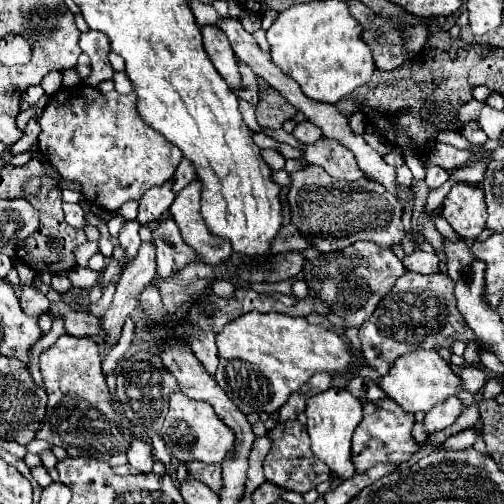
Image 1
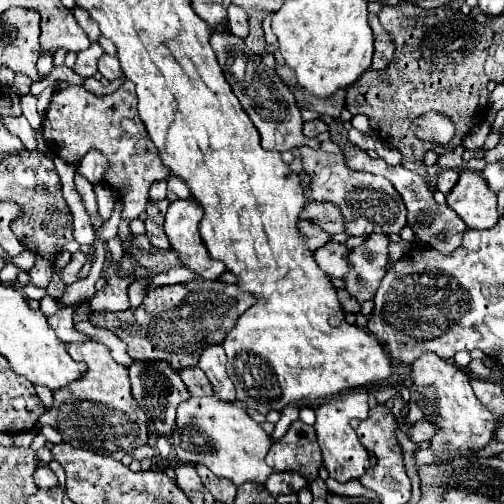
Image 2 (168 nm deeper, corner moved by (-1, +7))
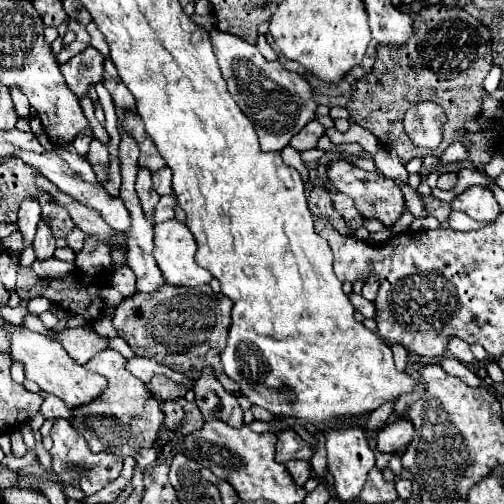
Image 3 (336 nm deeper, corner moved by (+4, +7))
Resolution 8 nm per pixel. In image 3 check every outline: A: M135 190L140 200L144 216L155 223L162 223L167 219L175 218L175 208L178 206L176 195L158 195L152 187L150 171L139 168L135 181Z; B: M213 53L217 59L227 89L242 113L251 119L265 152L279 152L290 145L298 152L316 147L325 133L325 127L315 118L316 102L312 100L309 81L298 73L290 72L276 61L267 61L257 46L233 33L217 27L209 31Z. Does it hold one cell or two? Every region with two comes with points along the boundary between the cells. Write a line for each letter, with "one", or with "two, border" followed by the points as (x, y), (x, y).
A: two, border (160, 196), (154, 207), (153, 220)
B: two, border (314, 117), (289, 141), (289, 144)

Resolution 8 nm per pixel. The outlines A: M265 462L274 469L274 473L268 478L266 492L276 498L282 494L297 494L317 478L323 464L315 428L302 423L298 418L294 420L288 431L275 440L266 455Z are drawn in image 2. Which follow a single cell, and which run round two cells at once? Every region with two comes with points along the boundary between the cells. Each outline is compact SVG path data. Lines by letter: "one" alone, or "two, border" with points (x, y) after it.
A: two, border (274, 472), (277, 470), (295, 469), (301, 473), (309, 484)

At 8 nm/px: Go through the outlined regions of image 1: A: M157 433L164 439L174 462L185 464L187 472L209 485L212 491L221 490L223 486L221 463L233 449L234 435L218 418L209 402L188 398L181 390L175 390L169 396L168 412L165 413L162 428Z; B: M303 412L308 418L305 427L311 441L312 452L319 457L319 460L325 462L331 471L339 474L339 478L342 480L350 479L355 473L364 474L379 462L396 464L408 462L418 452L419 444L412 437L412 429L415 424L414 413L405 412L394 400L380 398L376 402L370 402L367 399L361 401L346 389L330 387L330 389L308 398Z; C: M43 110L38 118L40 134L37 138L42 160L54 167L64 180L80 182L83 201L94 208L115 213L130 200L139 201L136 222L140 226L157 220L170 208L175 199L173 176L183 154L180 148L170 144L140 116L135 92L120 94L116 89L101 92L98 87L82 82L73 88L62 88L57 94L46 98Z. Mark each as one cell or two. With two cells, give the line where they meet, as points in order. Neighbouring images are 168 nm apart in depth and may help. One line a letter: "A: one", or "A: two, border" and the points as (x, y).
A: two, border (220, 463), (192, 459), (185, 464)
B: two, border (361, 401), (361, 419), (355, 426), (350, 440), (350, 458), (355, 472)
C: two, border (172, 179), (150, 187), (141, 196), (139, 201)

